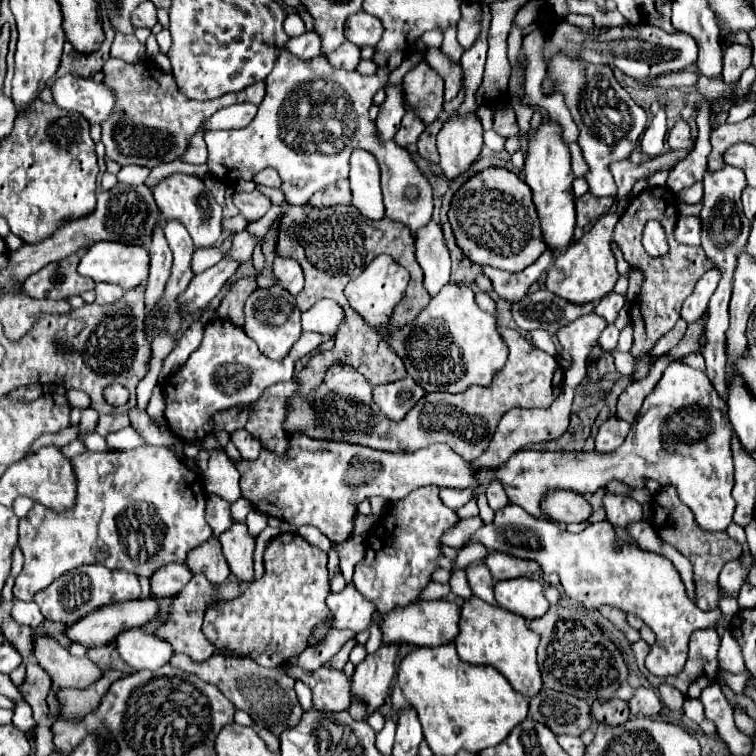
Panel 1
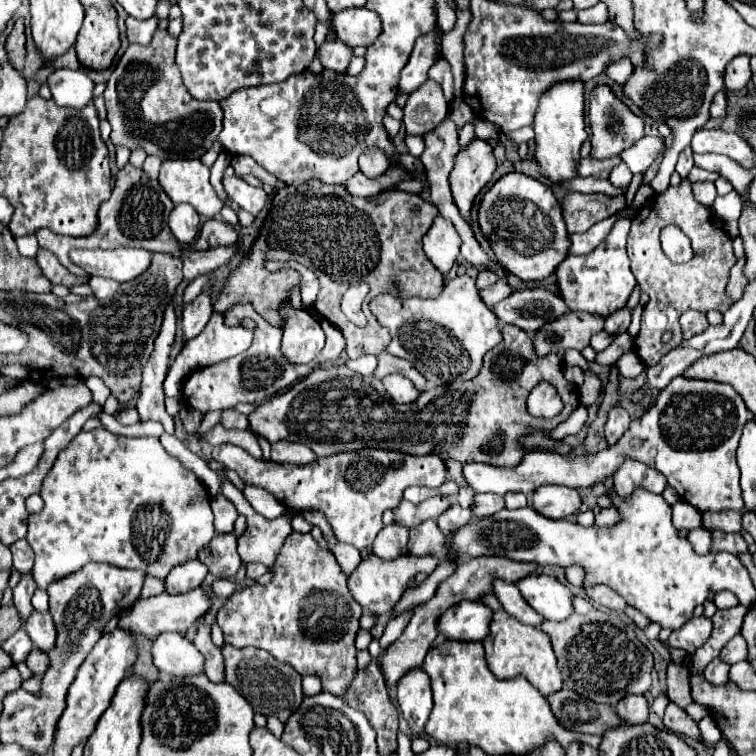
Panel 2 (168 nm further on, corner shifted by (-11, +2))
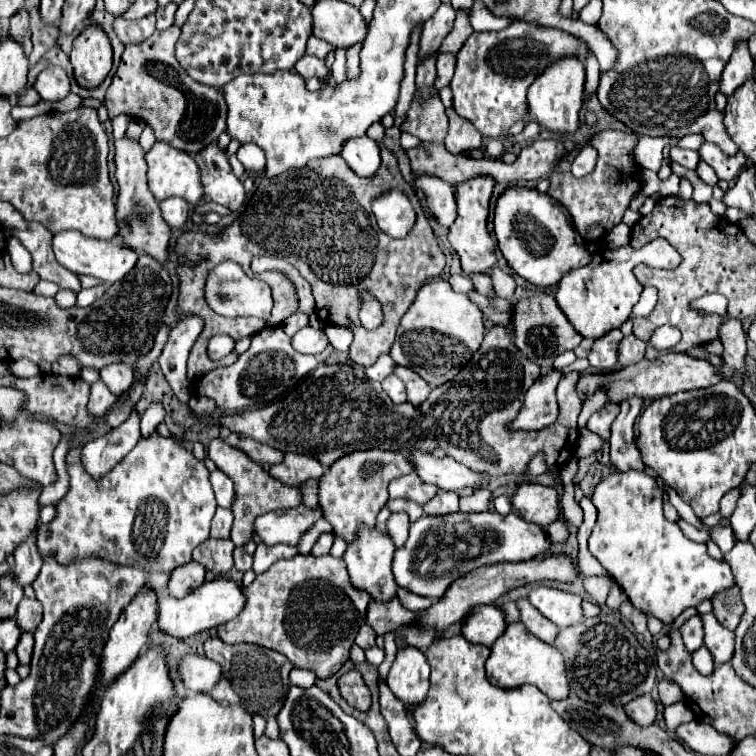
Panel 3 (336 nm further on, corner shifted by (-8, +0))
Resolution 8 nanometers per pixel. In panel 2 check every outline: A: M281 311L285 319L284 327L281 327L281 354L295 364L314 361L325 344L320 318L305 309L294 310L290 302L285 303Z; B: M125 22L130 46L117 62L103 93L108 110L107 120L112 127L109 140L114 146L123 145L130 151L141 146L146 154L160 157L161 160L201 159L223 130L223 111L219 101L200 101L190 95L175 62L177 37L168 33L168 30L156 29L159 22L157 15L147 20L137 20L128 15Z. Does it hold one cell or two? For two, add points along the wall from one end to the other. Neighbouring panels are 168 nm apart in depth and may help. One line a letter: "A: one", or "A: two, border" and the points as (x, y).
A: one
B: two, border (156, 29), (148, 43), (130, 43)

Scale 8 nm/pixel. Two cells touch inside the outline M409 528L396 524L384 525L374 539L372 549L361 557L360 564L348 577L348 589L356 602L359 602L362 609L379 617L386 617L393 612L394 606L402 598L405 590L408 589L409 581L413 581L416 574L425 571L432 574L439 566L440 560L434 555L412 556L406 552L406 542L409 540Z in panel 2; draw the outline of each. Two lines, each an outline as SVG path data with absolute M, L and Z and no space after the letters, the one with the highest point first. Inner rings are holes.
M396 521L390 525L384 525L374 539L371 551L374 551L378 557L384 560L393 560L393 558L405 556L406 542L409 540L409 528L396 524Z
M370 550L365 557L361 557L360 564L348 577L348 589L363 610L384 618L393 612L392 609L408 589L409 581L413 581L414 576L422 571L429 575L432 574L439 563L440 560L434 555L419 557L407 554L393 558L393 560L384 560Z

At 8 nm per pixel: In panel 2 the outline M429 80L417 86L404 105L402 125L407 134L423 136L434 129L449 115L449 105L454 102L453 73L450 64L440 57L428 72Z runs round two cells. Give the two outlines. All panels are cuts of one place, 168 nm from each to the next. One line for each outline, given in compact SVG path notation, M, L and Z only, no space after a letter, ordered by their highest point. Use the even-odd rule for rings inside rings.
M440 57L432 68L430 68L428 77L441 84L444 97L447 98L449 104L452 104L454 102L453 73L448 61Z
M431 79L426 80L408 95L402 125L407 134L423 136L448 117L449 105L441 84Z

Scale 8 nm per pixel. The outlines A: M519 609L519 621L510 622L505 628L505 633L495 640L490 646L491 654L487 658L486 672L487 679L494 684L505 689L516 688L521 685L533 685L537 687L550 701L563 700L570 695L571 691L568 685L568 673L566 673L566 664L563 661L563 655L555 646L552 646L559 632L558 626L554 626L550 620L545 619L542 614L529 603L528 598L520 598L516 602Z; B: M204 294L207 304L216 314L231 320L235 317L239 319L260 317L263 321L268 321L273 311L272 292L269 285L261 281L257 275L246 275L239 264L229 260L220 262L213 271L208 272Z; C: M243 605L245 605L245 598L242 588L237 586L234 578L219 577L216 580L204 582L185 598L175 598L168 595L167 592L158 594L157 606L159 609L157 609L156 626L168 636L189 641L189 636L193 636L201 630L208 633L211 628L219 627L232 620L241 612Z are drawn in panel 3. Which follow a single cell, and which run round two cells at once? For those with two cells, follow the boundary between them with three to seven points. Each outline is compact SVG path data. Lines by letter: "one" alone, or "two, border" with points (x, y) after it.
A: two, border (520, 622), (534, 635), (551, 644)
B: one
C: one

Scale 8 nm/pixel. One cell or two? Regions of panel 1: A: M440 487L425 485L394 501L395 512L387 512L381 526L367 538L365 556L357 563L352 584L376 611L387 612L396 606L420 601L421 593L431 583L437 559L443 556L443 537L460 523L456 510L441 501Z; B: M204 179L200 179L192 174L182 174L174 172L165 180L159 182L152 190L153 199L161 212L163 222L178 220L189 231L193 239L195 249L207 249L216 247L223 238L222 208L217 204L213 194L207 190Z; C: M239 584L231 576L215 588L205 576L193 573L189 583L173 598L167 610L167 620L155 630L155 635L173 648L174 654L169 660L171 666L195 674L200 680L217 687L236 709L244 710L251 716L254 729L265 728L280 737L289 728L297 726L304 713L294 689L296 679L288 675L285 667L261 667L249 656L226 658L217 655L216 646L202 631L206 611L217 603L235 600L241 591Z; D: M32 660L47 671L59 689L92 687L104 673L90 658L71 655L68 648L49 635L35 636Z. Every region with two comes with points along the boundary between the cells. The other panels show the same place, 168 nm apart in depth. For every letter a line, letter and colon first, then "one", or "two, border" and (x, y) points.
A: one
B: one
C: two, border (174, 653), (183, 653), (197, 661), (202, 661), (214, 653)
D: one

